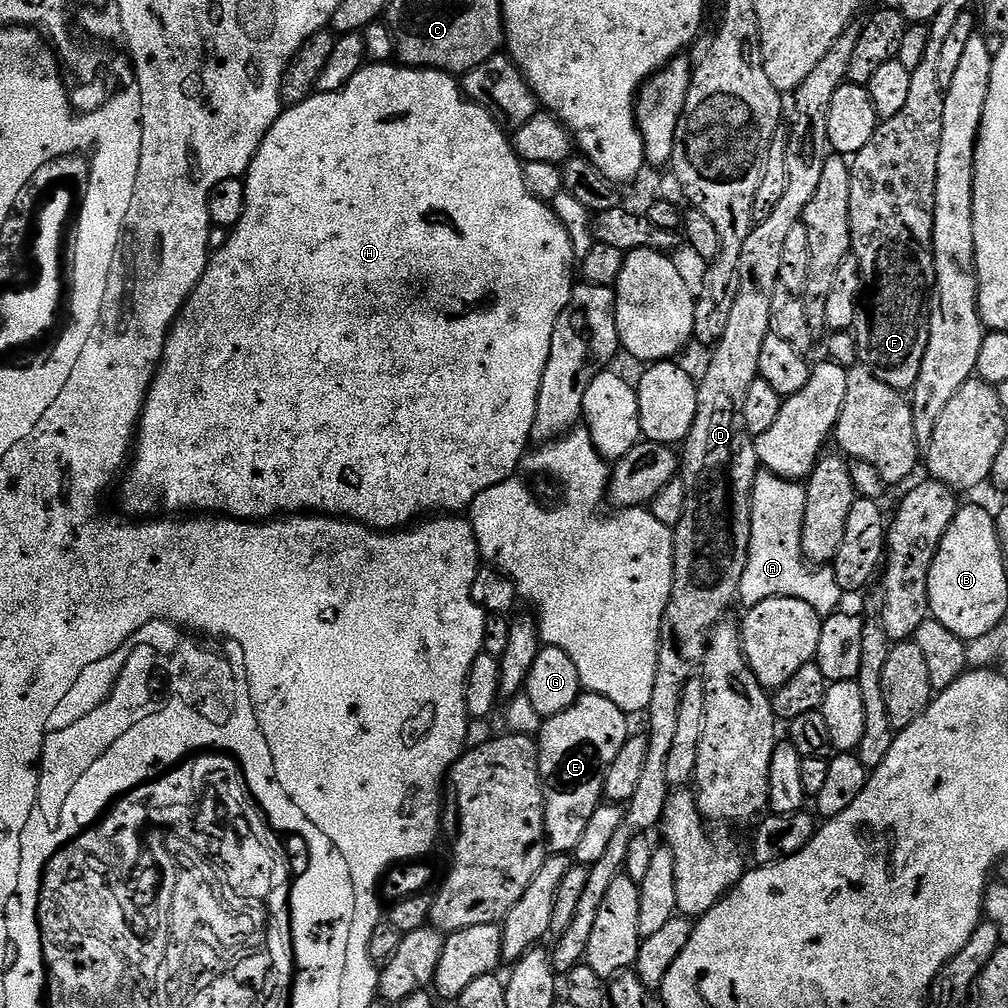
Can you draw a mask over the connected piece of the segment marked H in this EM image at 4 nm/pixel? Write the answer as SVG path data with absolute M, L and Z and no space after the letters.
M368 62L368 63L365 63L365 65L364 65L364 68L363 68L363 69L362 69L362 70L358 70L358 74L354 74L354 78L350 78L350 82L346 82L346 86L345 86L345 87L344 87L344 88L343 88L343 89L342 89L342 90L338 90L338 91L337 91L337 92L322 92L322 93L319 93L319 94L314 94L314 95L313 95L313 96L311 96L311 97L310 97L310 99L309 99L309 100L304 100L304 101L302 101L302 103L300 103L300 104L293 104L293 105L291 105L291 106L288 106L288 107L285 107L285 108L284 108L284 109L283 109L283 111L281 111L281 114L280 114L280 117L278 117L278 119L276 119L276 121L275 121L275 122L274 122L274 126L270 126L270 130L269 130L269 131L268 131L268 133L267 133L267 134L266 134L266 138L265 138L265 139L264 139L264 140L263 140L263 141L262 141L262 143L261 143L261 144L260 144L260 145L259 145L259 146L258 146L258 150L257 150L257 151L256 151L256 153L255 153L255 154L254 154L254 158L253 158L253 159L252 159L252 161L251 161L251 162L250 162L250 166L249 166L249 167L248 167L248 171L247 171L247 173L246 173L246 175L245 175L245 176L244 176L244 177L243 177L243 181L244 181L244 189L245 189L245 190L246 190L246 210L245 210L245 211L244 211L244 213L243 213L243 214L242 214L242 218L241 218L241 219L240 219L240 220L239 220L239 222L238 222L238 223L236 223L236 226L235 226L235 228L233 228L233 229L231 229L231 231L229 231L229 232L228 232L228 233L227 233L227 236L228 236L228 241L226 241L226 242L225 242L225 244L224 244L224 245L222 245L222 246L221 246L221 248L220 248L220 249L218 249L218 250L217 250L217 252L216 252L216 249L215 249L215 251L213 251L213 252L212 252L212 253L211 253L211 256L210 256L210 259L209 259L209 261L208 261L208 269L207 269L207 270L206 270L206 271L204 271L204 273L203 273L203 274L202 274L202 278L201 278L201 279L200 279L200 281L199 281L199 282L198 282L198 286L197 286L197 287L196 287L196 288L195 288L195 290L194 290L194 291L192 291L192 293L191 293L191 294L190 294L190 298L189 298L189 299L188 299L188 300L187 300L187 302L186 302L186 303L184 303L184 309L183 309L183 310L181 310L181 311L180 311L180 314L179 314L179 317L178 317L178 319L177 319L177 321L176 321L176 323L175 323L175 324L173 324L173 326L172 326L172 328L171 328L171 329L170 329L170 330L169 330L169 331L168 331L168 337L167 337L167 338L166 338L166 342L165 342L165 343L164 343L164 357L163 357L163 358L162 358L162 359L161 359L161 360L160 360L160 366L159 366L159 368L157 368L157 370L156 370L156 377L155 377L155 378L153 378L153 379L152 379L152 385L151 385L151 386L150 386L150 390L149 390L149 391L148 391L148 397L147 397L147 398L146 398L146 402L145 402L145 403L144 403L144 408L143 408L143 410L142 410L142 411L140 411L140 427L139 427L139 429L138 429L138 431L137 431L137 434L136 434L136 439L135 439L135 441L134 441L134 455L133 455L133 456L132 456L132 457L131 457L131 460L130 460L130 467L129 467L129 468L128 468L128 469L127 469L127 472L126 472L126 477L127 477L127 476L128 476L128 481L126 481L126 482L125 482L125 484L124 484L124 485L122 485L122 486L121 486L121 488L120 488L120 500L121 500L121 502L122 502L122 503L124 503L124 508L125 508L125 510L126 510L126 511L128 511L128 512L129 512L129 513L128 513L128 512L125 512L125 513L127 513L127 515L128 515L128 516L129 516L129 517L132 517L132 518L156 518L156 517L159 517L159 516L160 516L160 515L161 515L161 514L223 514L223 515L224 515L224 516L225 516L225 517L228 517L228 518L231 518L231 519L234 519L234 520L247 520L247 521L249 521L249 522L264 522L264 521L267 521L267 520L268 520L268 519L269 519L269 518L276 518L276 517L279 517L279 516L280 516L280 515L281 515L281 514L300 514L300 513L303 513L303 512L305 512L305 513L308 513L308 514L323 514L323 515L325 515L325 516L335 516L335 517L337 517L337 518L347 518L347 519L350 519L350 520L355 520L355 521L356 521L356 523L358 523L358 524L365 524L365 526L366 526L366 527L368 527L368 528L374 528L374 529L377 529L377 530L400 530L400 529L403 529L403 528L404 528L404 527L405 527L405 526L408 526L408 525L411 525L411 524L412 524L412 523L413 523L413 522L416 522L416 521L419 521L419 520L420 520L420 519L421 519L421 518L424 518L424 517L427 517L427 516L428 516L428 515L429 515L429 514L460 514L460 513L463 513L463 511L462 511L462 510L463 510L463 508L464 508L464 511L465 511L465 510L468 510L468 509L471 509L471 506L472 506L472 503L473 503L473 502L474 502L474 498L478 498L478 494L482 494L482 490L486 490L486 489L487 489L487 488L489 488L489 487L490 487L490 486L498 486L498 482L502 482L502 481L503 481L503 480L510 480L510 479L513 479L513 477L515 477L515 476L516 476L516 475L517 475L517 472L516 472L516 467L517 467L517 468L518 468L518 469L519 469L519 468L520 468L520 467L521 467L521 464L522 464L522 461L523 461L523 459L524 459L524 457L525 457L525 455L526 455L526 453L527 453L527 452L528 452L528 451L529 451L529 448L528 448L528 444L529 444L529 445L530 445L530 441L531 441L531 440L532 440L532 427L533 427L533 426L534 426L534 422L535 422L535 421L536 421L536 407L537 407L537 406L538 406L538 390L539 390L539 389L540 389L540 387L541 387L541 386L542 386L542 374L543 374L543 373L544 373L544 371L545 371L545 370L546 370L546 362L547 362L547 361L548 361L548 359L549 359L549 358L550 358L550 342L551 342L551 341L552 341L552 339L553 339L553 338L554 338L554 326L555 326L555 325L556 325L556 323L557 323L557 322L558 322L558 314L562 314L562 310L566 310L566 302L570 302L570 294L571 294L571 293L572 293L572 290L573 290L573 287L574 287L574 279L573 279L573 280L572 280L572 272L573 272L573 276L574 276L574 257L573 257L573 252L572 252L572 244L571 244L571 238L570 238L570 234L568 234L568 233L567 233L567 230L566 230L566 227L564 227L564 225L563 225L563 224L562 224L562 222L560 222L560 221L559 221L559 219L558 219L558 218L557 218L557 217L556 217L556 216L555 216L555 214L554 214L554 212L553 212L553 211L552 211L552 209L551 209L551 207L549 207L549 205L547 205L547 204L543 204L543 203L542 203L542 202L541 202L541 201L540 201L540 200L539 200L539 199L538 199L538 198L534 198L534 194L530 194L530 190L526 190L526 178L525 178L525 177L524 177L524 164L523 164L523 163L522 163L522 161L521 161L521 159L520 159L520 157L519 157L519 156L517 156L517 154L516 154L516 150L515 150L515 148L513 148L513 147L512 147L512 141L511 141L511 139L510 139L510 136L509 136L509 133L508 133L508 132L507 132L507 131L505 131L505 129L503 129L503 128L501 128L501 127L500 127L500 124L499 124L499 122L497 122L497 121L496 121L496 119L494 119L494 118L493 118L493 116L491 116L491 114L489 114L489 112L487 112L487 111L486 111L486 109L485 109L485 108L483 108L483 107L482 107L482 106L478 106L478 105L477 105L477 104L475 104L475 103L474 103L474 101L472 101L472 100L469 100L469 99L468 99L468 97L467 97L467 96L465 96L465 94L464 94L464 89L463 89L463 87L462 87L462 84L461 84L461 81L460 81L460 80L459 80L459 79L457 79L457 77L456 77L456 76L455 76L455 75L452 75L452 74L449 74L449 73L447 73L447 72L437 72L437 71L436 71L436 69L434 69L434 68L410 68L410 67L407 67L407 66L401 66L401 65L400 65L400 64L399 64L399 63L396 63L396 62L389 62L389 63L387 63L387 64L373 64L373 63L371 63L371 62Z

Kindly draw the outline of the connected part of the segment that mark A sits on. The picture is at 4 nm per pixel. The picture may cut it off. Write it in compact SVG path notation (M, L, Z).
M767 470L757 471L752 483L752 521L750 546L742 585L745 609L770 598L798 598L814 606L821 618L841 607L842 593L831 566L813 566L800 549L802 522L806 514L807 487L803 483L776 476Z

